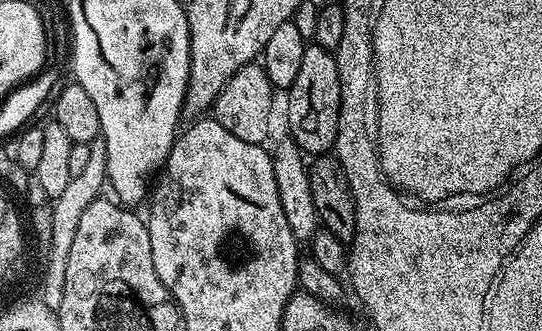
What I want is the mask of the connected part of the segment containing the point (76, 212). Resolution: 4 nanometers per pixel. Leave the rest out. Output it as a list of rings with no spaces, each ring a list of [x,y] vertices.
[[[98,136],[89,144],[88,165],[83,173],[72,177],[69,185],[65,186],[64,193],[52,201],[53,208],[53,235],[50,238],[50,246],[45,250],[45,266],[40,270],[39,288],[37,298],[44,302],[45,306],[58,311],[61,306],[62,295],[65,288],[65,269],[69,262],[70,247],[73,246],[74,235],[77,234],[77,225],[89,203],[102,195],[102,188],[107,182],[108,150],[105,148],[105,140]]]

